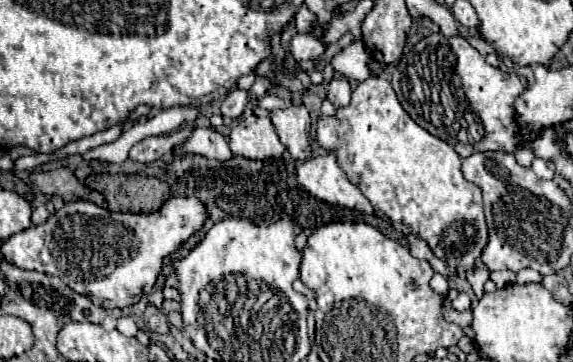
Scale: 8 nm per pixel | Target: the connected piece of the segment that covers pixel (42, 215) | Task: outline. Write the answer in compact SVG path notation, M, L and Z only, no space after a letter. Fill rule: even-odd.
M47 200L43 206L33 207L31 221L34 225L42 224L53 214L53 212L55 212L53 202Z

